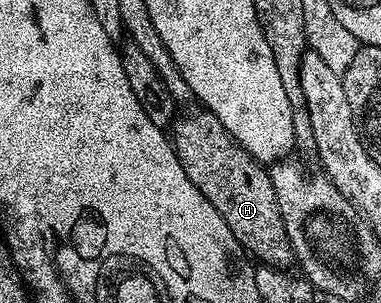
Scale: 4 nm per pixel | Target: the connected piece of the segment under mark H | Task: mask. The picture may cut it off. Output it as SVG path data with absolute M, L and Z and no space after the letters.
M198 111L180 115L173 124L175 153L185 174L205 194L213 210L225 218L225 226L233 230L233 238L237 238L245 252L257 256L264 265L290 267L295 260L294 252L277 206L270 173L231 137L212 112Z

